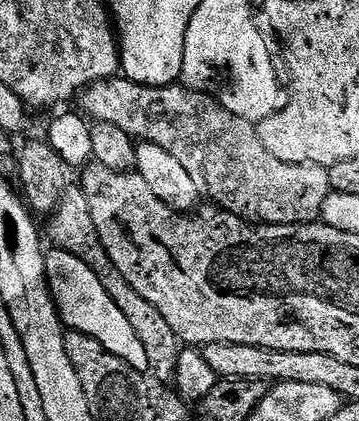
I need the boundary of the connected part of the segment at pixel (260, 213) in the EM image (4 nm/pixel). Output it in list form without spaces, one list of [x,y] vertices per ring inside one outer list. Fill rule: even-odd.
[[[118,75],[89,86],[80,94],[80,101],[80,108],[93,121],[115,123],[138,142],[153,141],[163,147],[163,151],[171,151],[171,155],[183,163],[187,175],[195,179],[195,187],[206,198],[210,197],[214,206],[226,209],[237,217],[263,225],[307,225],[321,216],[323,203],[331,192],[328,168],[323,165],[283,163],[283,159],[275,159],[275,155],[263,147],[254,122],[227,111],[208,93],[190,89],[181,83],[140,85],[124,75]]]

